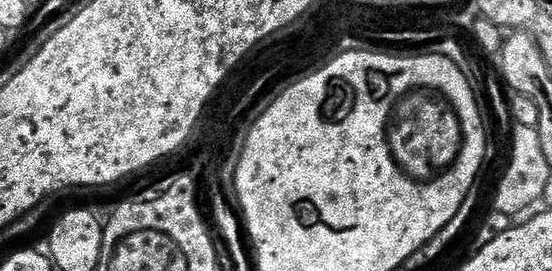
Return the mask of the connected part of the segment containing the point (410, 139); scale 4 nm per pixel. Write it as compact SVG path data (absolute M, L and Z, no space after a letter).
M425 89L405 96L395 108L389 148L401 170L411 179L428 181L449 168L461 151L461 122L446 99Z

